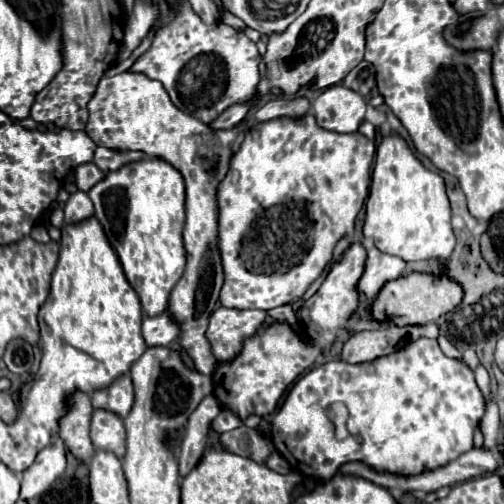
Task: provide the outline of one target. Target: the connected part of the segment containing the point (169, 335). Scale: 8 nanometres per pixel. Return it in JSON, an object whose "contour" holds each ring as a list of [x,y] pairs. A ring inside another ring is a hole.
{"contour":[[[168,309],[156,317],[144,317],[142,335],[144,335],[148,347],[170,345],[178,337],[178,333],[180,333],[178,323],[170,317]]]}

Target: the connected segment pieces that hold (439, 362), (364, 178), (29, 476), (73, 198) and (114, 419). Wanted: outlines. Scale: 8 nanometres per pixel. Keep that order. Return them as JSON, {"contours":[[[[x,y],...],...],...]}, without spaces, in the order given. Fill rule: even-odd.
{"contours":[[[[420,337],[408,343],[408,347],[374,359],[372,363],[344,363],[342,359],[328,361],[306,375],[302,375],[290,389],[286,401],[272,421],[272,443],[278,453],[290,463],[292,471],[306,477],[326,481],[330,479],[342,463],[362,461],[378,471],[392,471],[402,475],[416,475],[424,469],[436,469],[462,453],[472,449],[474,431],[484,415],[484,397],[474,381],[474,373],[460,359],[446,357],[436,339]],[[332,401],[342,401],[348,407],[348,437],[336,441],[334,425],[326,415]]],[[[310,113],[270,119],[248,129],[216,193],[218,243],[224,267],[220,303],[234,309],[268,311],[298,301],[332,259],[338,239],[354,231],[354,219],[368,195],[374,153],[374,141],[362,133],[326,131],[316,125]]],[[[60,437],[54,439],[54,443],[46,449],[42,449],[32,467],[22,473],[20,481],[20,499],[32,499],[42,495],[66,469],[66,457],[64,457],[64,443]]],[[[84,191],[72,193],[64,205],[64,221],[66,223],[78,223],[82,219],[88,219],[92,213],[94,213],[94,205]]],[[[94,411],[92,425],[90,425],[90,437],[96,449],[110,451],[120,459],[124,457],[126,429],[124,429],[122,419],[118,415],[112,415],[112,411]]]]}

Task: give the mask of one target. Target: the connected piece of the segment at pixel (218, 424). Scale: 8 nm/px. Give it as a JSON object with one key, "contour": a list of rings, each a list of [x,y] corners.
{"contour":[[[222,409],[222,411],[218,413],[218,417],[212,421],[212,429],[214,429],[216,433],[232,431],[232,429],[236,429],[238,425],[240,425],[240,419],[238,419],[234,413],[226,411],[226,409]]]}

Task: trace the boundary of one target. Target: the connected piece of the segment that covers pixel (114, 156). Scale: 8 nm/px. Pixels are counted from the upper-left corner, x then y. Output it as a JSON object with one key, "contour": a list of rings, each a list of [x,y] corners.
{"contour":[[[98,147],[96,149],[96,155],[94,155],[94,163],[104,173],[108,173],[108,171],[120,169],[126,163],[140,161],[140,159],[146,159],[146,157],[148,155],[144,155],[142,151],[112,151],[112,149],[106,149],[106,147]]]}

